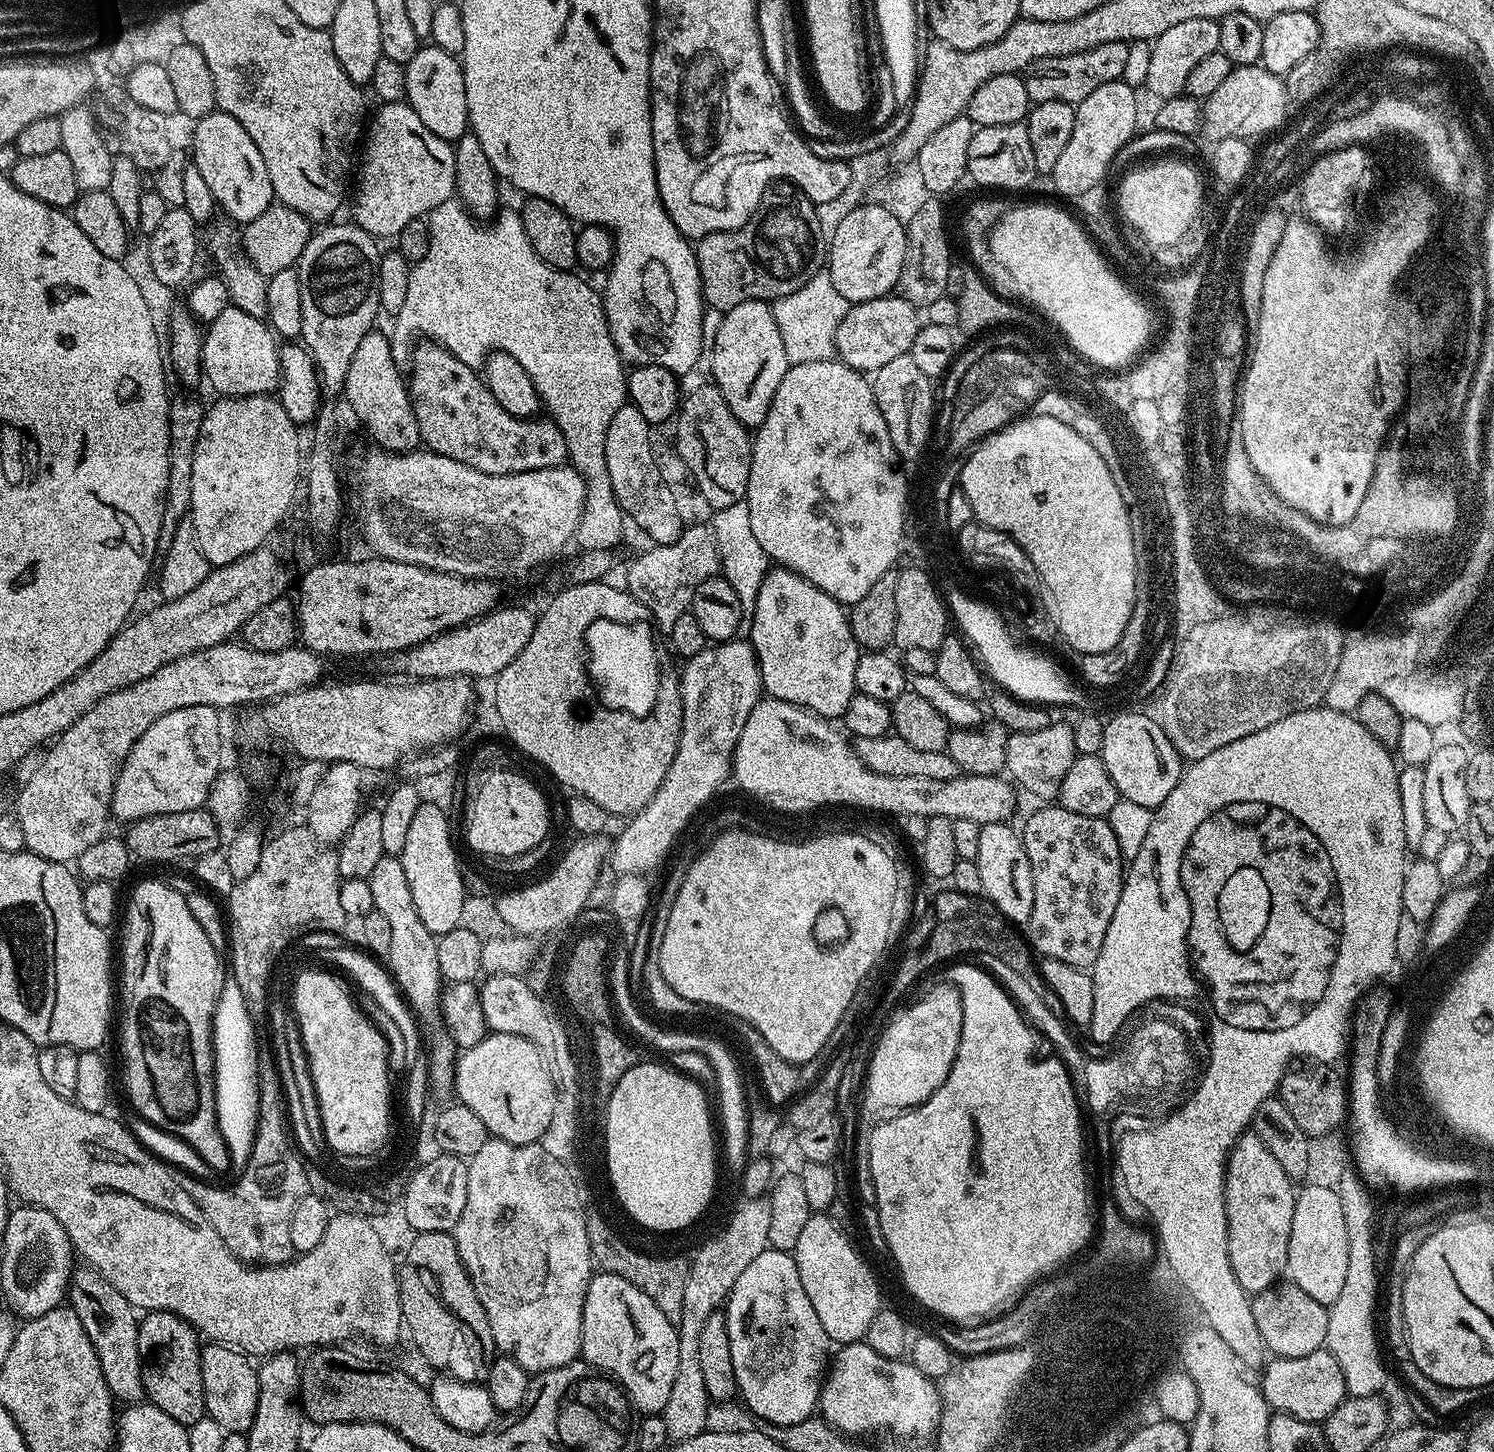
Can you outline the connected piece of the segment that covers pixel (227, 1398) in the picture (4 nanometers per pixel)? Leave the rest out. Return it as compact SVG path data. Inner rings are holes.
M208 1342L200 1349L204 1411L227 1432L247 1433L258 1410L258 1368L245 1353L226 1344Z

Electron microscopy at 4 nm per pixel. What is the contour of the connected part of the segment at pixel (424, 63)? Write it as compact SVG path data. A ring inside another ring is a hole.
M421 46L406 65L406 103L422 118L422 125L438 138L459 140L470 128L461 61L441 48Z

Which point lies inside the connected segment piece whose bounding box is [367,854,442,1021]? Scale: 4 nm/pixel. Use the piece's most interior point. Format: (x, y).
(412, 961)

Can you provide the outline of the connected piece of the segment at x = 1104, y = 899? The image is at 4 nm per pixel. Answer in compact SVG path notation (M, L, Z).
M1040 806L1022 827L1022 839L1034 874L1034 910L1030 910L1026 925L1031 951L1045 960L1091 969L1102 954L1102 942L1110 930L1118 898L1122 898L1126 875L1126 861L1118 850L1114 830L1103 816Z

